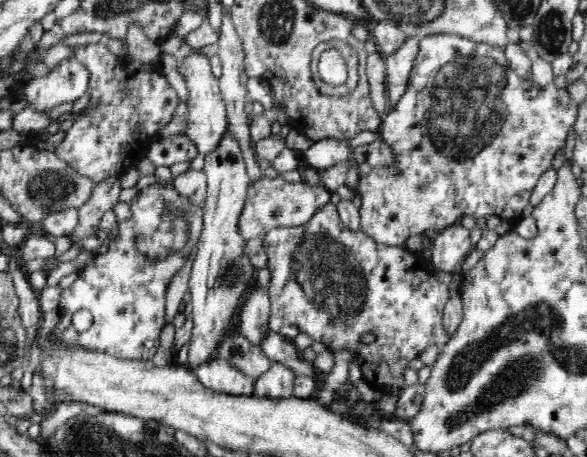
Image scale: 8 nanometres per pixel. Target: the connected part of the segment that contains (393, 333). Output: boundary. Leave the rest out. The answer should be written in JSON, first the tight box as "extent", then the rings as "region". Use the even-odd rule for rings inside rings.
{"extent":[263,201,451,393],"region":[[[329,201],[316,208],[305,224],[271,228],[263,247],[272,277],[270,330],[278,332],[284,325],[293,325],[313,341],[328,345],[330,351],[354,351],[360,355],[354,363],[360,365],[376,393],[404,387],[400,371],[428,345],[442,348],[451,339],[443,329],[448,287],[436,281],[430,261],[407,246],[378,243],[361,228],[346,227]],[[366,333],[372,333],[376,341],[362,345],[359,341]]]}

